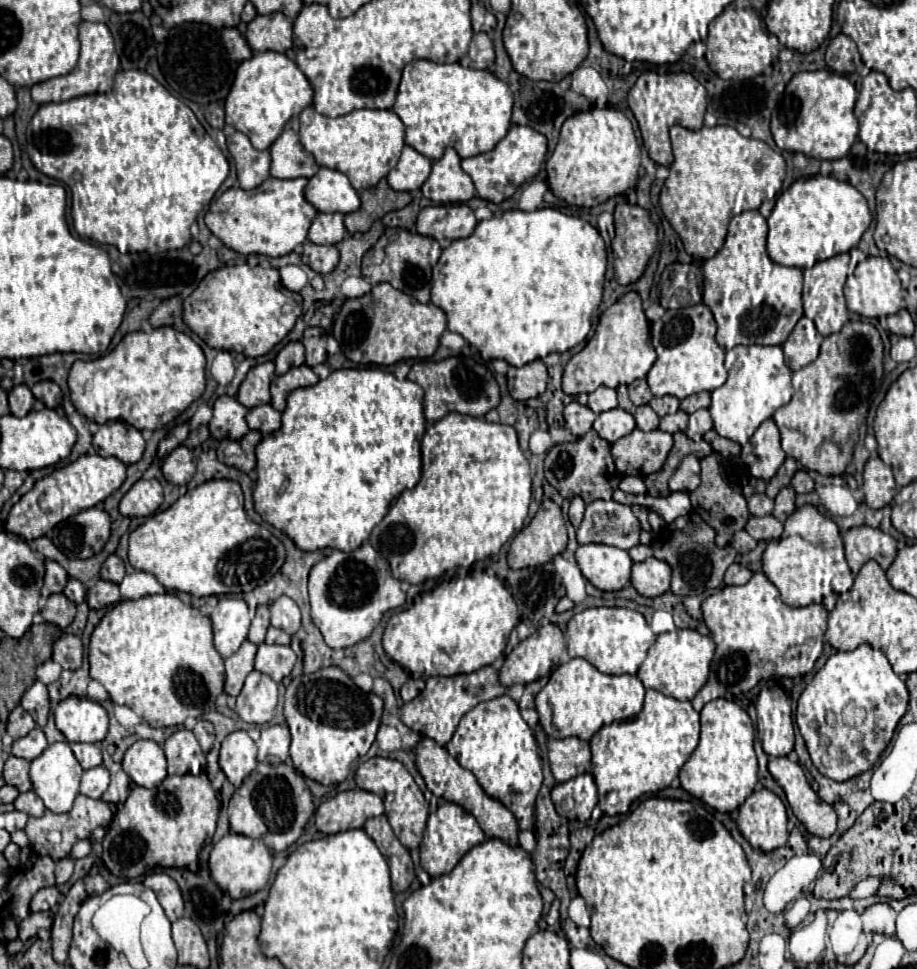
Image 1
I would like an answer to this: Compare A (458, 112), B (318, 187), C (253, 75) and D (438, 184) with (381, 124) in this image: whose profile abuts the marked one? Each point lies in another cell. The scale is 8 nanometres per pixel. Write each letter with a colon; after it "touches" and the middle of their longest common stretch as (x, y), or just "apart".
A: touches (402, 122)
B: touches (343, 173)
C: touches (304, 108)
D: apart

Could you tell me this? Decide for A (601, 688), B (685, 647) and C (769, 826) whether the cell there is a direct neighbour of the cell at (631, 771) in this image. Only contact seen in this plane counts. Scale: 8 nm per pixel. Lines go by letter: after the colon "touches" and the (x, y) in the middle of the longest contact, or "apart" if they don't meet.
A: touches (621, 719)
B: touches (666, 695)
C: apart

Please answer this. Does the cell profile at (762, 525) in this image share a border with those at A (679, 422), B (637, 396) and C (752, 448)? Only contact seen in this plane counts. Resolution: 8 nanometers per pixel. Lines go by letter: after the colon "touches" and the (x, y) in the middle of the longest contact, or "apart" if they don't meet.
A: apart
B: apart
C: apart

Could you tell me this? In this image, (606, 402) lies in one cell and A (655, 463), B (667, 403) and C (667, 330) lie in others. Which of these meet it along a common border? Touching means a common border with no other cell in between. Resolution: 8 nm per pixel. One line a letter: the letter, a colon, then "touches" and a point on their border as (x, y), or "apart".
A: apart
B: apart
C: apart

